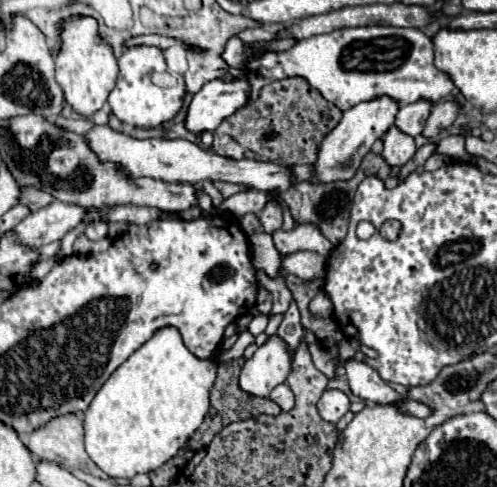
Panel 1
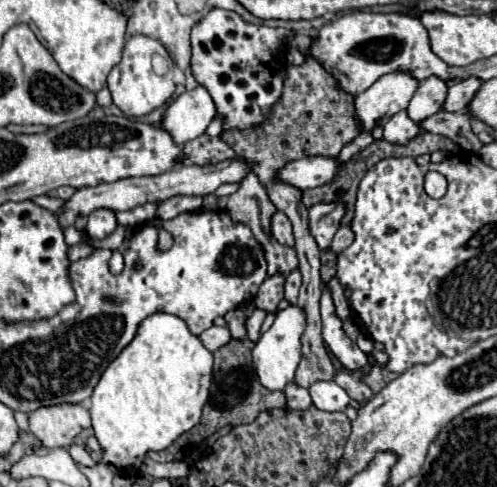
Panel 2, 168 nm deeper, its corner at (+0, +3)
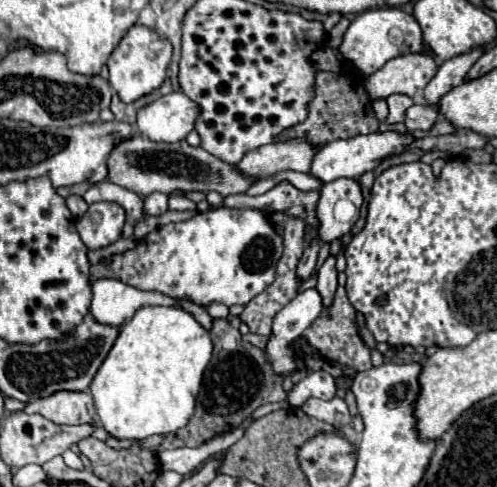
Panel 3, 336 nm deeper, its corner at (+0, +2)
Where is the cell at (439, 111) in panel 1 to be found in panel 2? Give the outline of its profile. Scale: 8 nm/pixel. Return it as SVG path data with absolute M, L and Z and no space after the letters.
M466 78L464 82L456 82L454 86L450 86L448 90L448 98L444 102L444 108L448 112L458 112L458 110L466 110L468 102L474 98L474 94L480 88L480 80L478 78Z

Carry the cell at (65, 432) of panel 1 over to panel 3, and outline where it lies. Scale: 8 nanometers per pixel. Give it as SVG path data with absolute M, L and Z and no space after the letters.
M60 391L60 395L50 395L48 399L28 403L24 411L38 413L56 425L94 425L96 413L90 391Z

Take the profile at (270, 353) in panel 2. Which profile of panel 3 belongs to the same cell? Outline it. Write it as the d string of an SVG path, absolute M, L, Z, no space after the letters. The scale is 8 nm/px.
M316 289L298 293L282 311L276 313L272 333L264 347L264 355L272 363L276 375L286 377L296 369L294 343L320 313L322 313L322 299Z

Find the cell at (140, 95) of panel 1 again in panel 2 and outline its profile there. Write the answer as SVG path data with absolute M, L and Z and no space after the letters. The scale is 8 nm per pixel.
M132 36L128 38L126 46L124 46L124 54L122 54L122 60L112 68L112 72L108 74L108 88L112 92L112 98L114 98L114 104L130 118L138 118L138 116L144 116L148 112L152 112L154 108L162 106L176 90L176 84L172 82L172 76L170 74L164 74L164 76L158 76L154 70L152 70L152 54L162 54L166 58L168 52L166 48L154 40L154 38L148 38L148 36Z

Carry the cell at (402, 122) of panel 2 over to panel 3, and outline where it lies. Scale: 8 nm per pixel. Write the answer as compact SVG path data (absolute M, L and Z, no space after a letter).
M390 95L386 99L388 103L388 123L390 125L396 125L396 123L404 123L404 115L406 115L406 109L414 103L410 97L406 95Z

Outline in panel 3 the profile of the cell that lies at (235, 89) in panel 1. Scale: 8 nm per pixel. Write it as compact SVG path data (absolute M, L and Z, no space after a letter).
M174 91L156 99L138 111L138 131L152 141L176 143L184 141L200 117L200 105L182 91Z

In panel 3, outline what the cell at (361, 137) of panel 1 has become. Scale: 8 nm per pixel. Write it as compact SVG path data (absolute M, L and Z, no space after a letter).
M402 55L390 59L380 71L372 73L366 81L366 93L370 101L388 99L394 93L414 97L418 89L424 89L436 73L436 61L432 55Z

